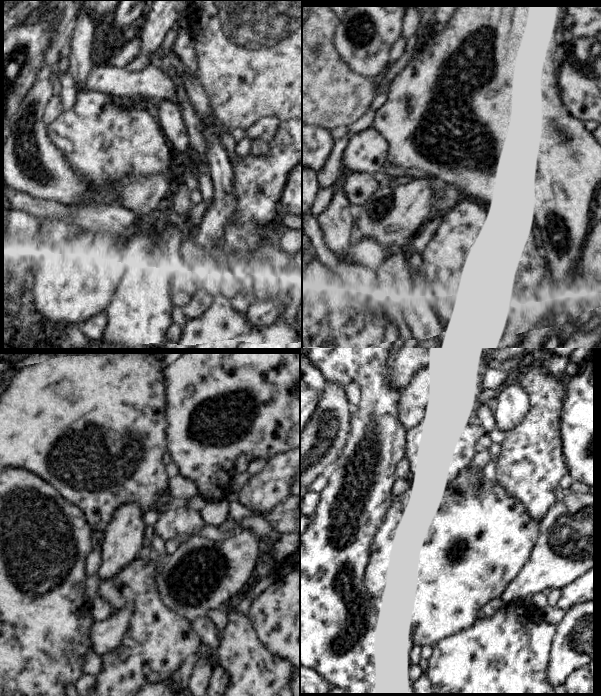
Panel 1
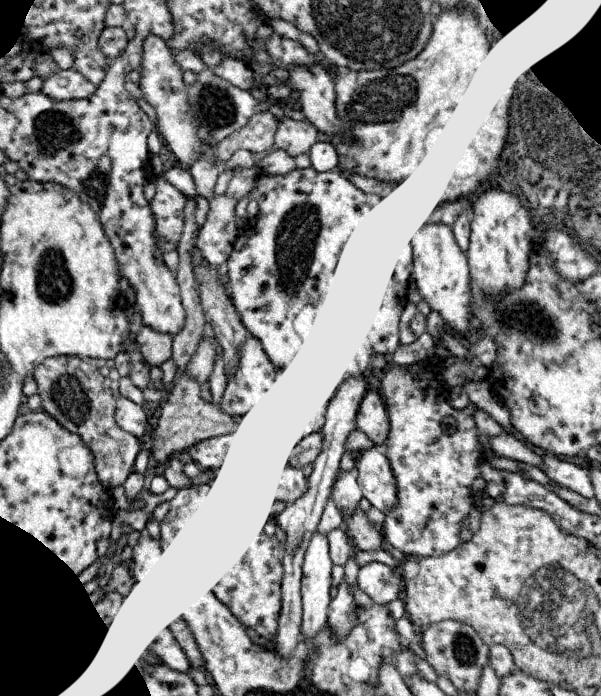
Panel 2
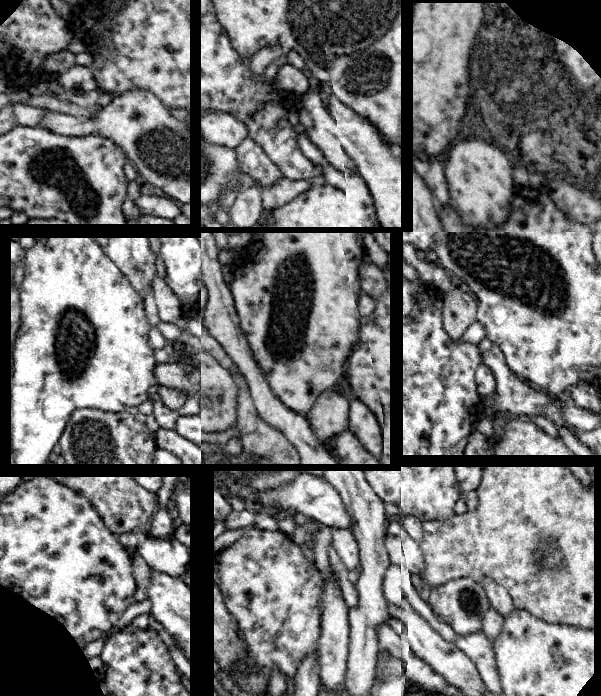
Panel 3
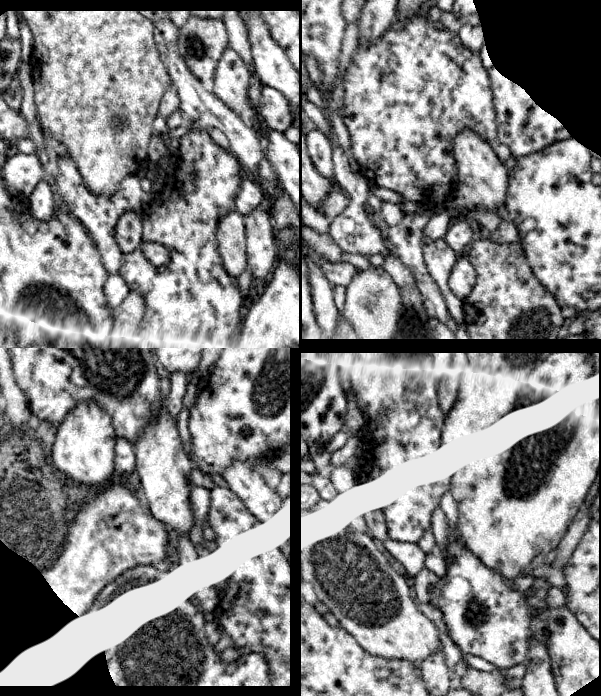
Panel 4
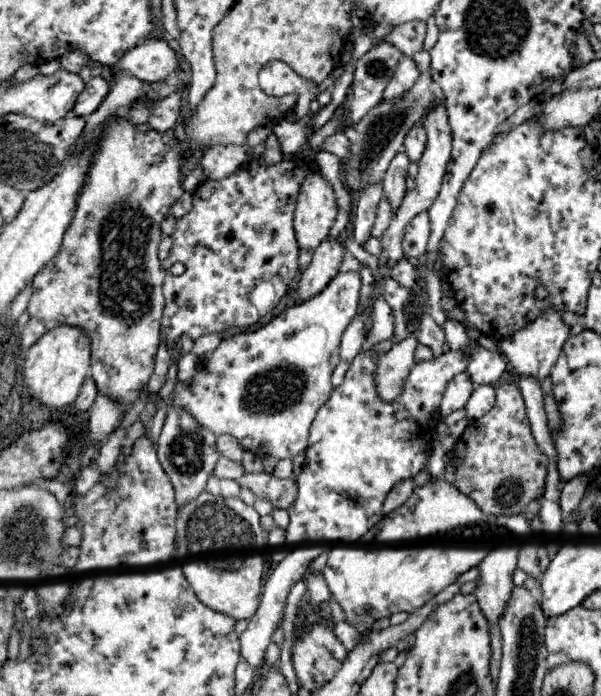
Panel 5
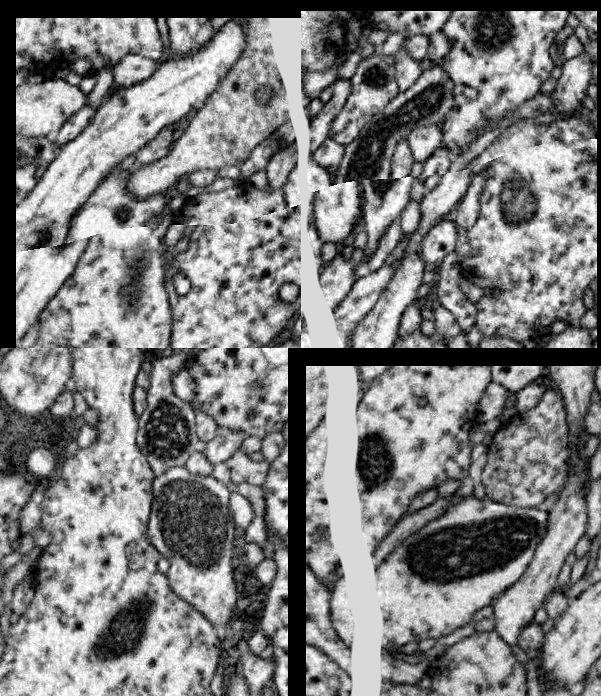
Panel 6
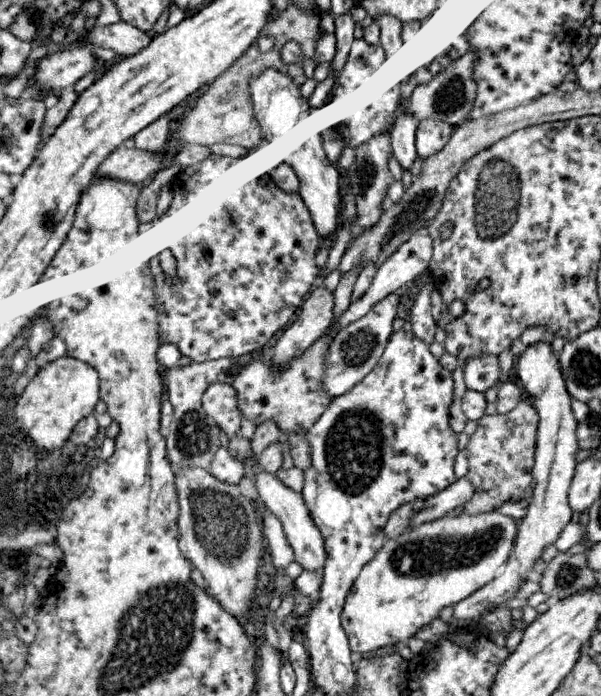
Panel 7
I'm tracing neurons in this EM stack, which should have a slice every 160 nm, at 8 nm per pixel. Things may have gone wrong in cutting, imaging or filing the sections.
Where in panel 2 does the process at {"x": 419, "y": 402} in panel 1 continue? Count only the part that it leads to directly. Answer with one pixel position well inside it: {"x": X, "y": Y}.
{"x": 156, "y": 348}

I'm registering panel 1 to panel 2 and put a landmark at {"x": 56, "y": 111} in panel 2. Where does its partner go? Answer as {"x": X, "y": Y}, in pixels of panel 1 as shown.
{"x": 309, "y": 664}

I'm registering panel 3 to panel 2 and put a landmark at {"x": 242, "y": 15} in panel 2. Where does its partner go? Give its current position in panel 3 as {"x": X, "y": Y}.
{"x": 221, "y": 40}

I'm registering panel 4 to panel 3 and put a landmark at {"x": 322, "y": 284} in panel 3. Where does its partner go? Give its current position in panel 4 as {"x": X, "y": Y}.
{"x": 239, "y": 395}

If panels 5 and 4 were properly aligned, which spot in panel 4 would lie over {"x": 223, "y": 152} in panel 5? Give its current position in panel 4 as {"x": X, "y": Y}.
{"x": 114, "y": 218}

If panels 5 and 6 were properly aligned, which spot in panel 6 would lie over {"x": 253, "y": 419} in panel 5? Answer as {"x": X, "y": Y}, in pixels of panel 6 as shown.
{"x": 231, "y": 409}

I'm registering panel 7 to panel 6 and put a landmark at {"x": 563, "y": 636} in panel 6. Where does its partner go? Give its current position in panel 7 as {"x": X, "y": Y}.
{"x": 543, "y": 635}

